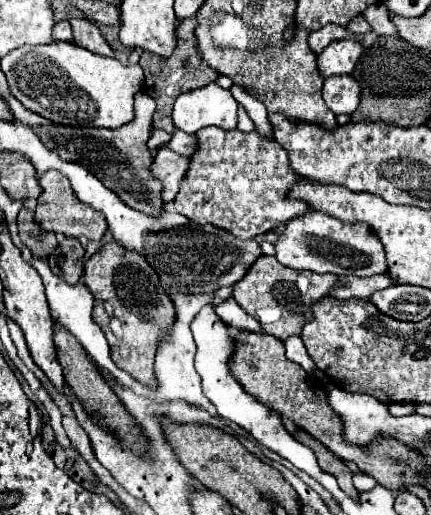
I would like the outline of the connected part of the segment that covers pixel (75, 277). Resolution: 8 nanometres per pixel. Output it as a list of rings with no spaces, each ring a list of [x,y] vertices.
[[[59,238],[59,246],[49,256],[47,262],[49,262],[51,270],[61,270],[61,278],[67,284],[75,286],[83,274],[83,254],[85,254],[85,250],[81,248],[79,240]]]

